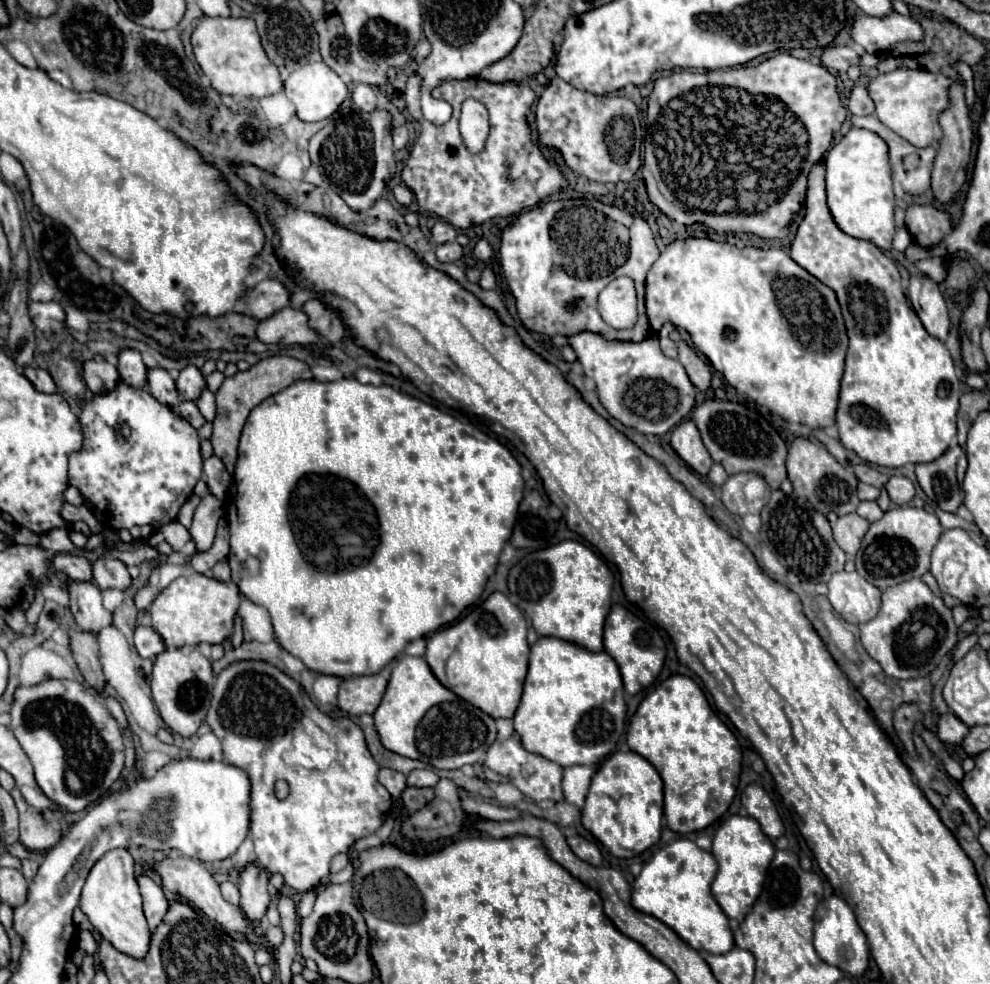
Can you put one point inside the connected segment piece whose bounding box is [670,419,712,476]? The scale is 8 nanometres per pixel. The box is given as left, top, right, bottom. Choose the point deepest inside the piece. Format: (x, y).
(686, 440)

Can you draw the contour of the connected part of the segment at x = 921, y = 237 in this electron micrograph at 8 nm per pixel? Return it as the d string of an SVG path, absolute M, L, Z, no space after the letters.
M908 206L906 226L912 234L912 240L920 246L932 246L952 232L952 222L946 212L934 206Z

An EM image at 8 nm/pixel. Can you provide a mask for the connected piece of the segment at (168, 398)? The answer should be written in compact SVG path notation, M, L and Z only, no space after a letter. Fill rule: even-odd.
M162 368L148 370L148 390L160 404L164 404L168 408L176 408L176 404L182 402L180 394L176 390L174 378Z

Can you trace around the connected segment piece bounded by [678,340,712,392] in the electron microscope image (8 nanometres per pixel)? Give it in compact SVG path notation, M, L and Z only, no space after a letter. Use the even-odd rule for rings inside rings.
M684 340L678 342L678 360L682 362L682 366L686 368L686 374L688 378L692 380L692 384L706 392L710 388L710 378L712 378L712 370L710 370L710 364L698 356Z

